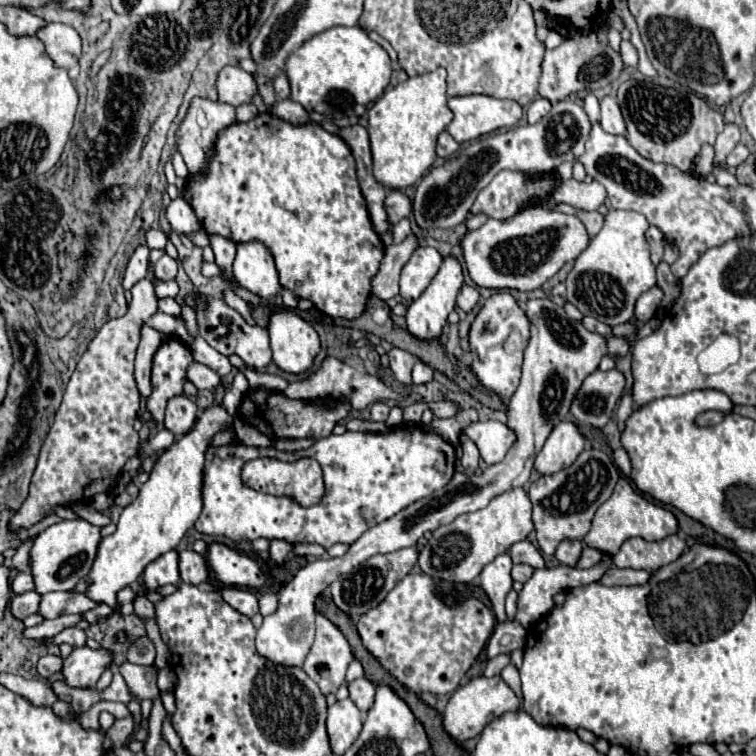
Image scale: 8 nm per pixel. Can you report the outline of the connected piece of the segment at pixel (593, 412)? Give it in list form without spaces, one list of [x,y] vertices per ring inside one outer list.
[[[618,369],[600,371],[588,375],[572,399],[570,413],[580,425],[602,429],[614,415],[626,387],[626,379]]]

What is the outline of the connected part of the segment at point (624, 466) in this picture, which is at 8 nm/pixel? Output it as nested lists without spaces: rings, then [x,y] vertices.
[[[620,447],[620,449],[614,451],[612,457],[614,457],[614,463],[620,467],[620,471],[628,477],[628,475],[630,475],[630,459],[628,459],[628,453]]]

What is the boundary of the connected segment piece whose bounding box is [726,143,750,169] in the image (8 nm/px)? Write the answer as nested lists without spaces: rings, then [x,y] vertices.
[[[740,143],[740,145],[736,145],[734,147],[734,151],[728,155],[728,159],[726,159],[726,163],[728,163],[728,169],[736,169],[746,157],[750,155],[750,151]]]

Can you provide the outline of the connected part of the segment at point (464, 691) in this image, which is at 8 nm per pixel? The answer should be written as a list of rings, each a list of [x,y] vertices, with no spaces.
[[[500,675],[470,679],[464,687],[456,689],[456,693],[450,697],[446,711],[444,711],[444,727],[458,743],[464,743],[466,739],[476,737],[492,719],[500,717],[506,711],[516,711],[518,707],[520,707],[518,697],[504,683],[504,679]]]

